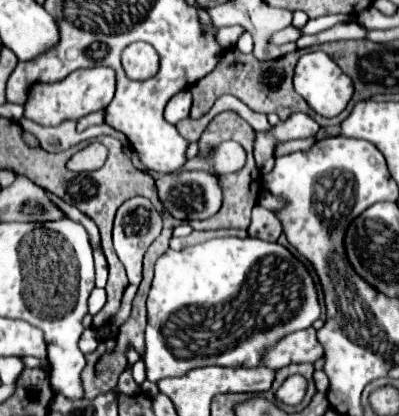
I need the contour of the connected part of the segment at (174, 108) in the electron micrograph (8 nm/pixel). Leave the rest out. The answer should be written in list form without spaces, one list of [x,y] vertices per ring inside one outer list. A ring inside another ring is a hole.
[[[188,89],[176,93],[170,101],[168,101],[164,110],[164,119],[172,125],[176,125],[178,121],[186,119],[190,113],[190,105],[192,105],[192,93]]]

